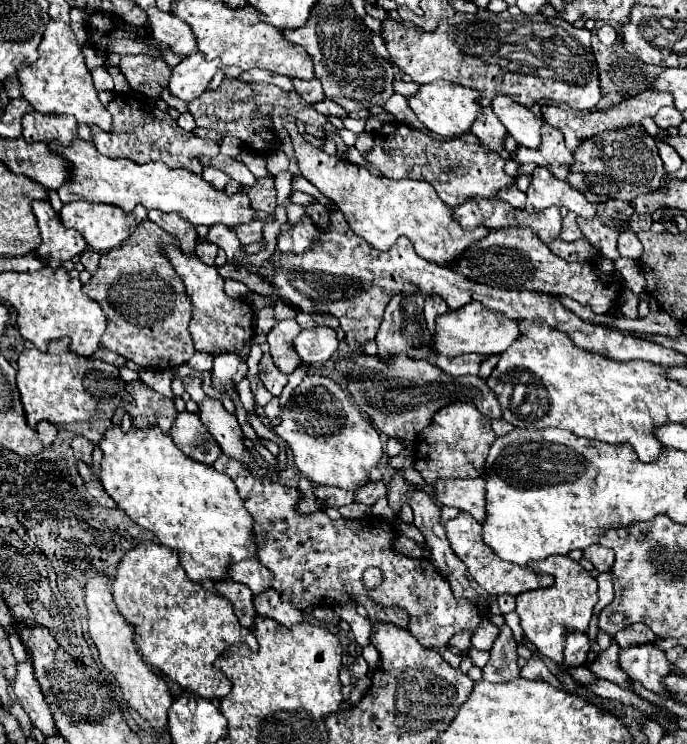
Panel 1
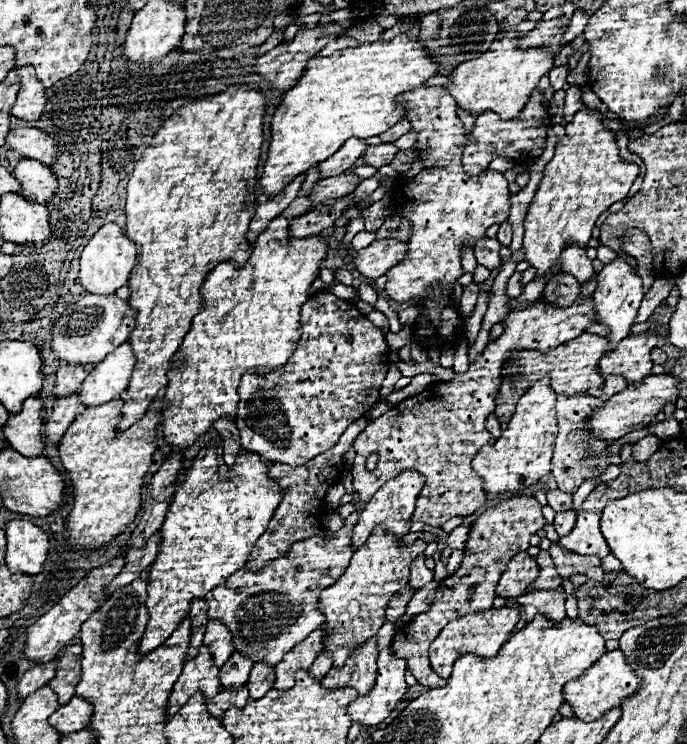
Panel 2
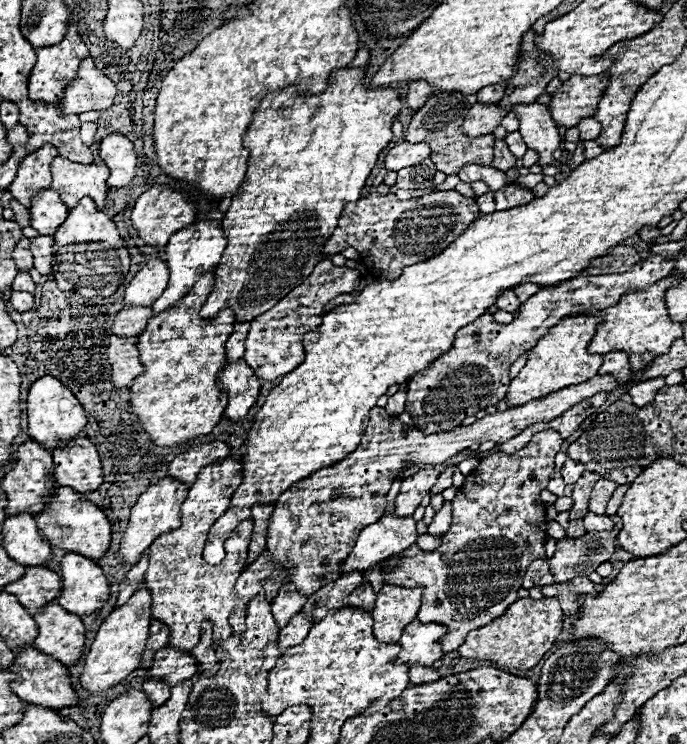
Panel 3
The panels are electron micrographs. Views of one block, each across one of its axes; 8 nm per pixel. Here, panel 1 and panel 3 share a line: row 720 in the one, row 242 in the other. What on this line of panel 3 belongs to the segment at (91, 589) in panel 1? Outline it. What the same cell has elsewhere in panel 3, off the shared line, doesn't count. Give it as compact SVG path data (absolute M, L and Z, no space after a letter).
M156 184L150 190L146 190L134 204L132 210L132 224L138 232L138 236L148 244L148 246L166 246L168 238L178 232L180 228L186 228L196 220L196 204L190 202L190 196L174 186L168 184Z

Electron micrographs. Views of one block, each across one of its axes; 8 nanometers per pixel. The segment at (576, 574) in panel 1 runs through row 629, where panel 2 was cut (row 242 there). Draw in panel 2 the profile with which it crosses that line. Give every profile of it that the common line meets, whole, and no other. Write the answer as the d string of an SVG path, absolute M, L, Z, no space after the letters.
M582 110L566 126L564 140L556 146L554 158L546 164L544 178L536 190L524 222L524 260L536 268L536 278L548 282L562 272L560 256L568 246L588 246L592 228L602 212L614 202L624 200L638 166L618 156L614 134L602 124L598 110Z

